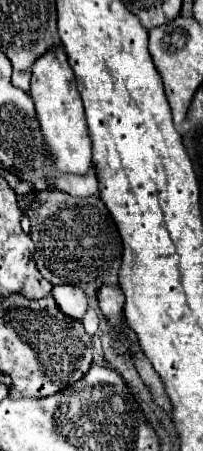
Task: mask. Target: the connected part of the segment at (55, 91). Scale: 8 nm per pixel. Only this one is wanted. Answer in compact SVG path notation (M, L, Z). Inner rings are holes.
M58 45L58 49L50 49L50 53L44 53L42 57L38 57L38 61L34 61L30 95L34 99L38 121L48 143L48 151L56 163L56 169L84 175L92 161L92 141L84 117L82 99L76 89L76 79L62 45Z

